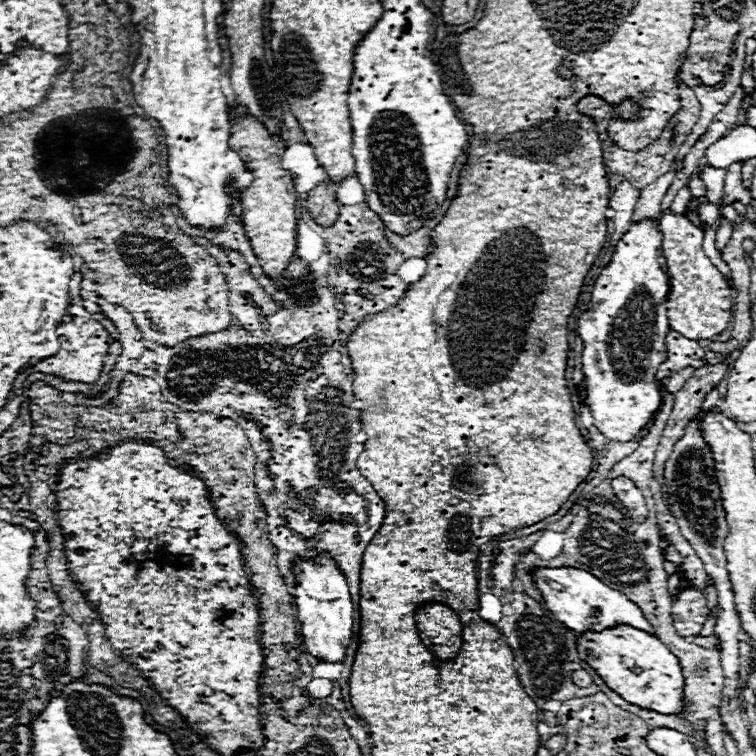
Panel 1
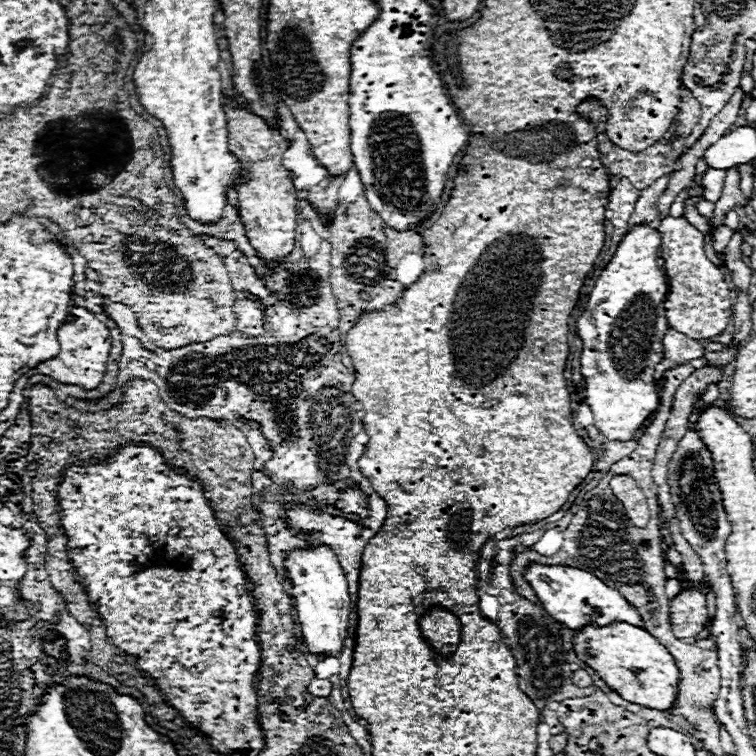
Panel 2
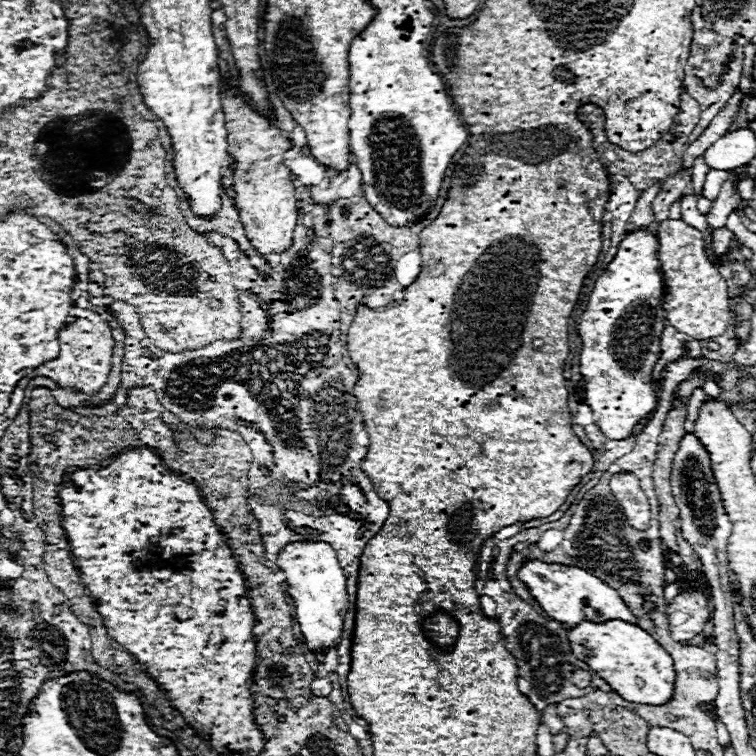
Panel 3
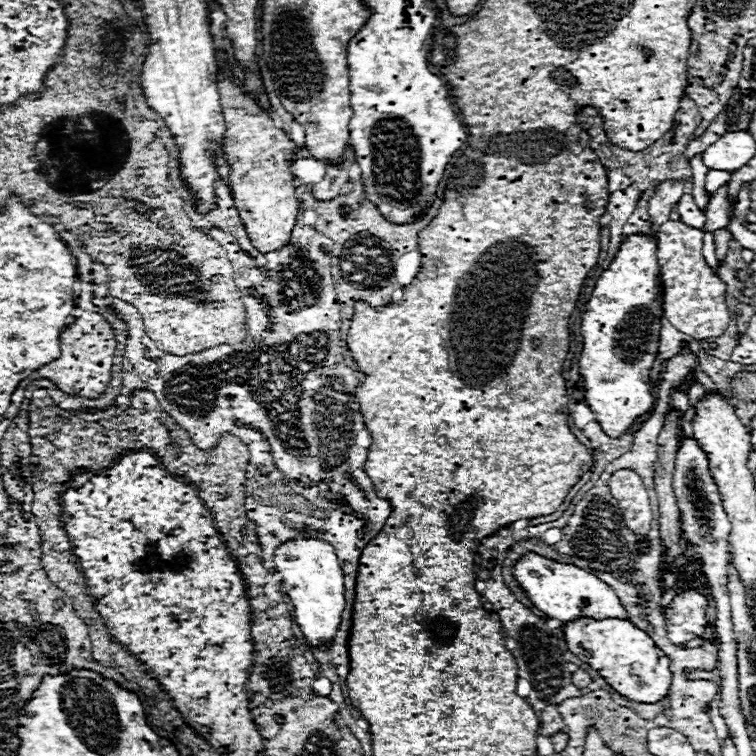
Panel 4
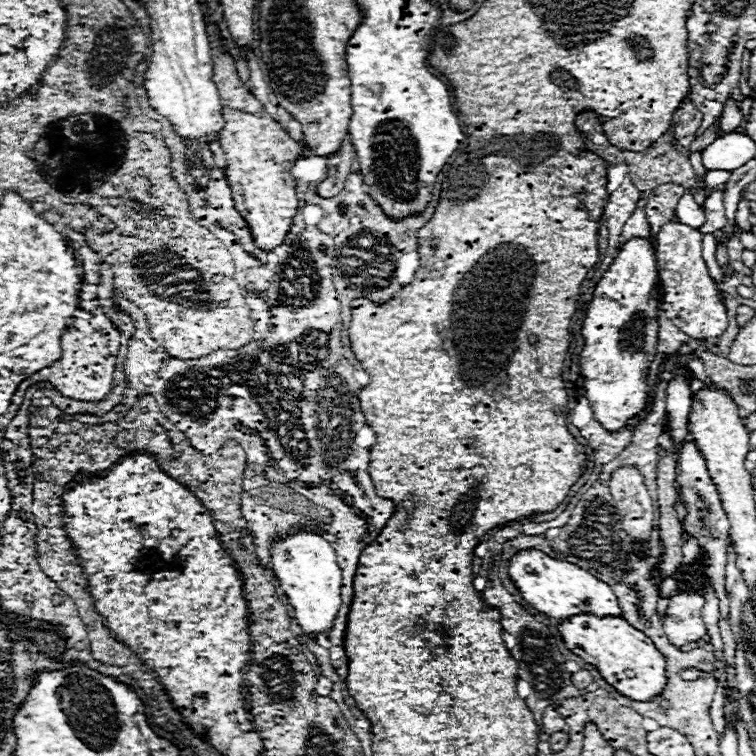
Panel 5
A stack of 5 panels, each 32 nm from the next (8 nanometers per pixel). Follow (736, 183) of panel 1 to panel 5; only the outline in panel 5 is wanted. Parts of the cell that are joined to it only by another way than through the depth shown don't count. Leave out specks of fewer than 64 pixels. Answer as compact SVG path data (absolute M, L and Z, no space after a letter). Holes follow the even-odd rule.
M716 190L714 194L708 196L706 204L704 204L704 212L706 212L706 222L702 228L698 228L702 234L708 232L716 232L720 228L726 226L726 206L724 206L724 190Z

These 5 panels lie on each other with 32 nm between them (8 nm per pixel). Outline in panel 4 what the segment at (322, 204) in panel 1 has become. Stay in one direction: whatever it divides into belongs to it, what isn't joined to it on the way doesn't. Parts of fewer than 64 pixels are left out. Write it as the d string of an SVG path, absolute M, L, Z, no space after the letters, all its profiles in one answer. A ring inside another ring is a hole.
M348 146L346 158L344 158L344 166L342 168L334 168L332 166L330 172L326 172L326 178L312 188L314 198L316 200L332 200L334 196L338 196L340 194L340 186L348 180L348 170L350 170L352 162L354 162L354 152Z

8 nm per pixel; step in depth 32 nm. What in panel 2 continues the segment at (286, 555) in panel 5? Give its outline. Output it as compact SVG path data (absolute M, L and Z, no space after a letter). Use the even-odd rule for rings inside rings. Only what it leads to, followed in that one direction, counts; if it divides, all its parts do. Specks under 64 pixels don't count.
M316 546L308 550L292 552L284 566L292 580L292 598L296 598L298 622L302 628L304 644L310 654L316 656L340 656L342 644L348 636L348 616L352 612L352 602L348 594L348 584L334 552L328 546Z

